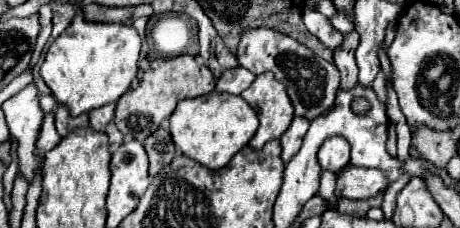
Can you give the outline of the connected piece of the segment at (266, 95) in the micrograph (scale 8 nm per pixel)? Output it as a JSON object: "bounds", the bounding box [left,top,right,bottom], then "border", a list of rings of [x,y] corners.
{"bounds":[241,73,293,149],"border":[[[273,73],[259,75],[249,89],[241,93],[241,97],[257,107],[259,129],[249,141],[249,147],[261,149],[267,141],[279,139],[293,119],[293,105],[285,93],[285,87],[273,77]]]}

